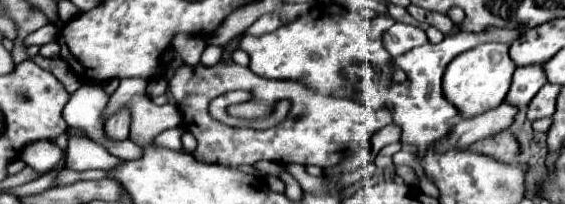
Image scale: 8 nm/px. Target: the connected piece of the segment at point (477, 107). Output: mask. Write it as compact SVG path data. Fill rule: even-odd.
M488 42L480 44L460 56L456 56L442 78L442 88L446 98L458 108L462 118L472 118L476 114L482 114L490 110L492 106L498 106L508 90L510 90L510 80L516 70L516 64L512 62L508 54L510 44L498 44L498 42Z

